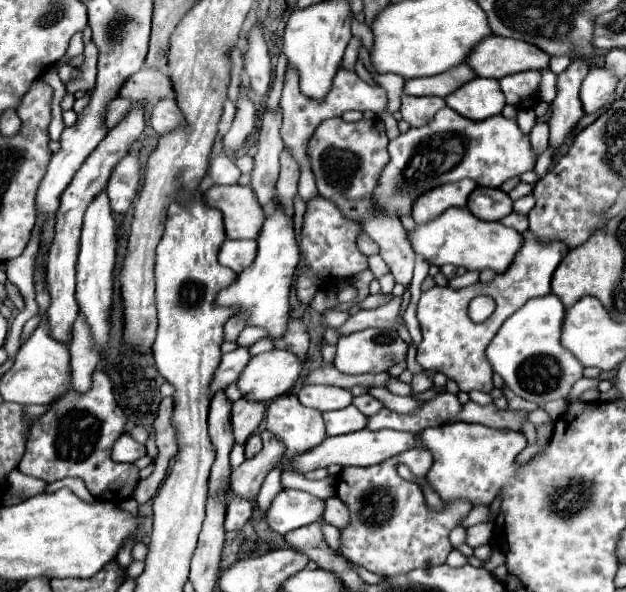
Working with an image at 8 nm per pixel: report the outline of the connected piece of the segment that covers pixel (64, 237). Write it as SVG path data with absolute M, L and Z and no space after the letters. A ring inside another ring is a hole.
M132 110L118 126L114 126L106 134L106 138L96 146L96 150L92 150L92 154L84 160L84 166L74 174L72 182L62 194L58 216L56 216L56 238L48 252L48 274L46 274L48 286L50 286L50 298L52 298L46 322L52 338L56 338L58 342L68 344L72 340L72 326L74 326L74 320L78 318L74 288L76 288L76 260L80 250L80 226L84 220L84 210L88 210L92 198L96 198L96 194L106 188L112 168L120 162L120 158L126 156L128 148L136 142L142 130L144 130L144 112Z

